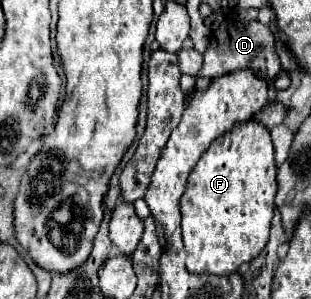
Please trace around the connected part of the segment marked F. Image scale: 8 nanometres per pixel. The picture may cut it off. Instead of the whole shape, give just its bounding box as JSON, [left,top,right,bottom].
[181,119,277,275]

